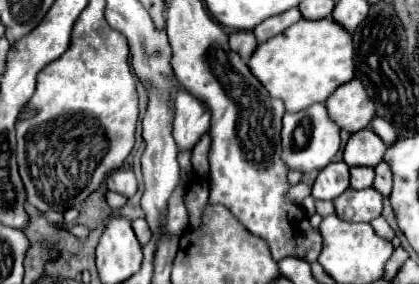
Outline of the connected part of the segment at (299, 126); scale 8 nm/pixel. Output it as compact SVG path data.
M317 102L301 112L287 112L283 116L283 132L281 132L281 144L283 144L283 160L289 164L289 168L301 170L303 174L309 170L321 170L325 168L333 156L341 148L341 128L329 118L327 108L323 102Z

